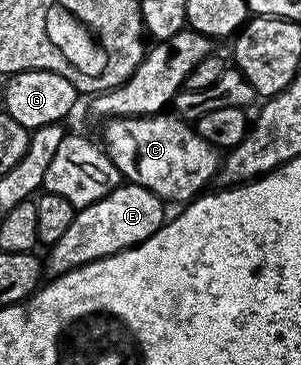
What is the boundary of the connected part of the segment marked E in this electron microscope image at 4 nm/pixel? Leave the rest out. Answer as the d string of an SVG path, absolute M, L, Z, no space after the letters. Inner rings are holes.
M122 184L114 188L107 196L103 196L103 200L95 200L95 204L83 206L77 210L75 220L71 220L71 228L67 228L67 232L63 235L63 240L59 240L51 247L48 247L49 262L47 258L47 270L50 275L56 276L66 274L80 266L91 264L100 258L106 258L112 254L118 254L124 250L130 250L133 246L143 244L143 240L147 240L167 221L166 203L159 196L155 196L155 192L151 192L142 186L134 186L132 184Z

